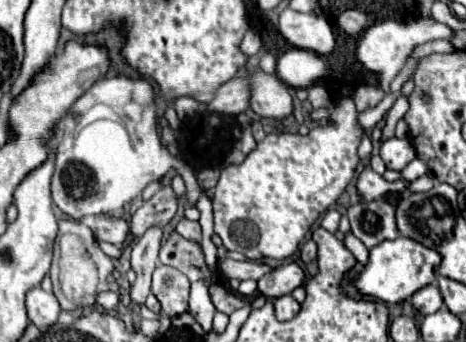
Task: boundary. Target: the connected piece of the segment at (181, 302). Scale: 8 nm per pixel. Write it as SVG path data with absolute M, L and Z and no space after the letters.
M158 265L152 275L152 293L162 303L162 315L172 317L188 311L190 281L170 265Z

